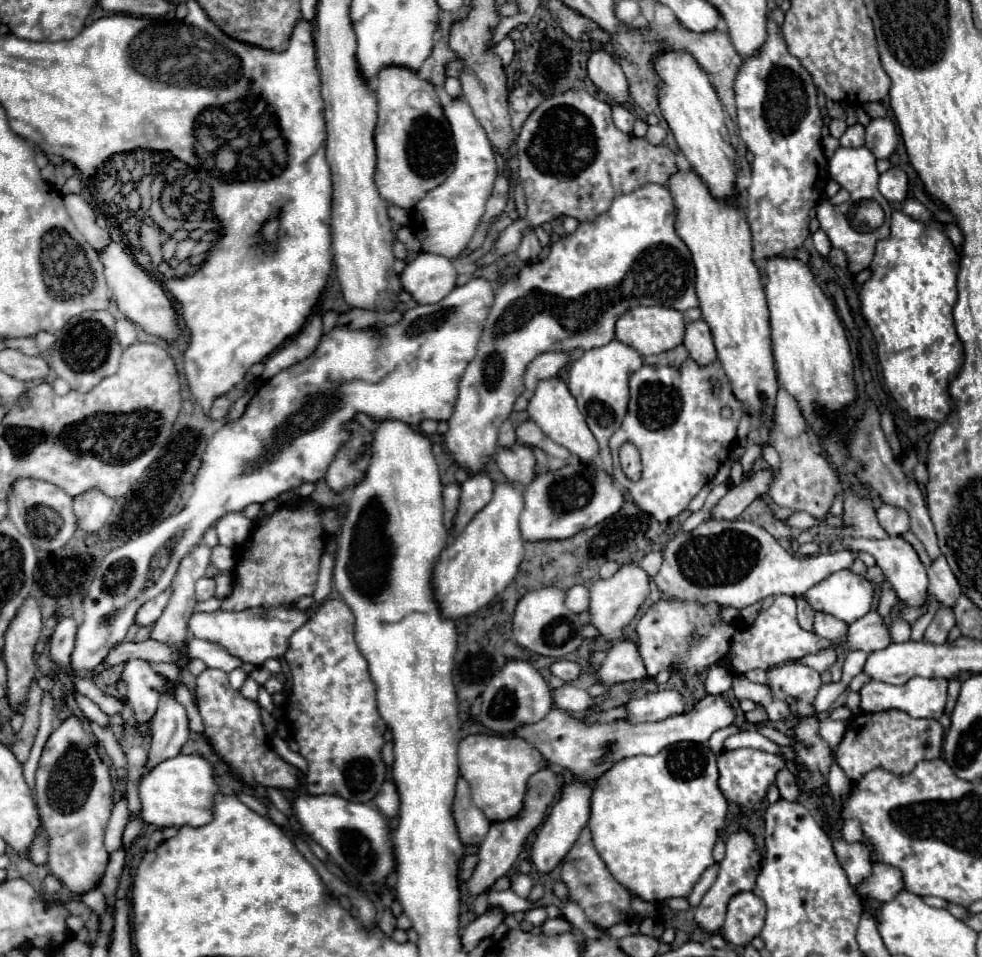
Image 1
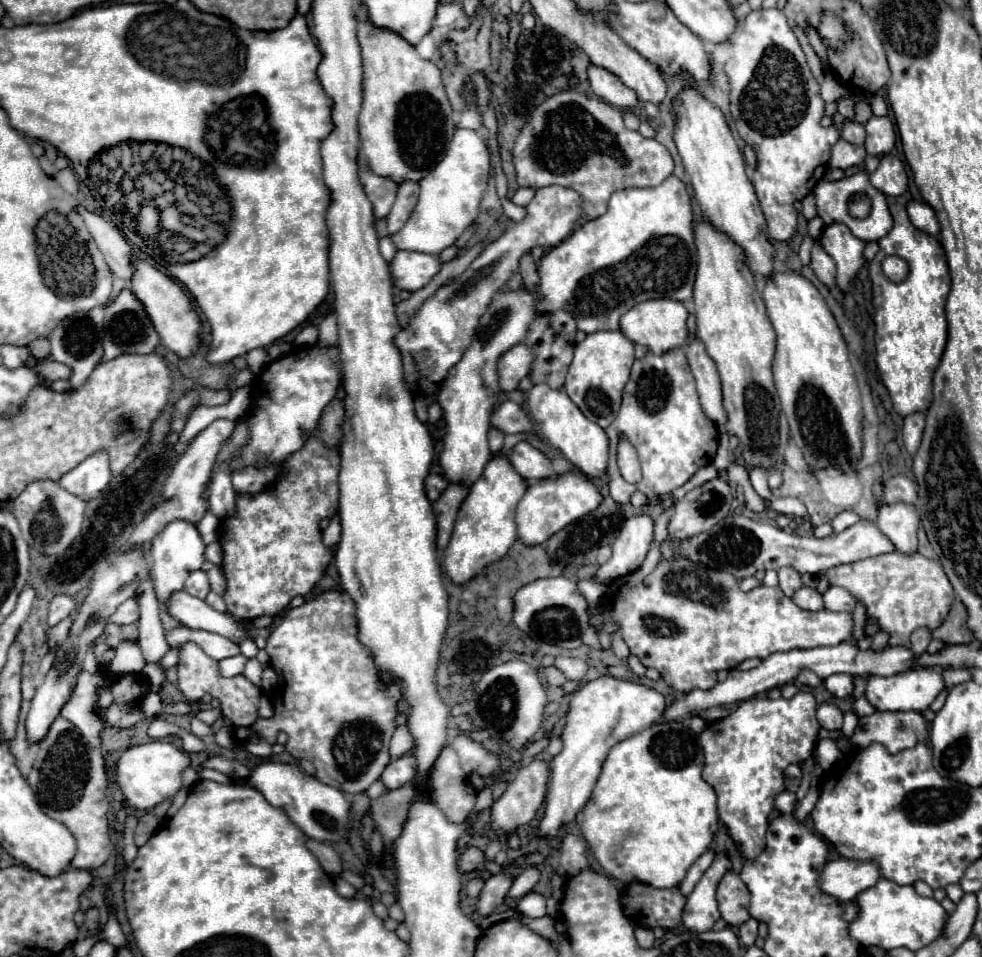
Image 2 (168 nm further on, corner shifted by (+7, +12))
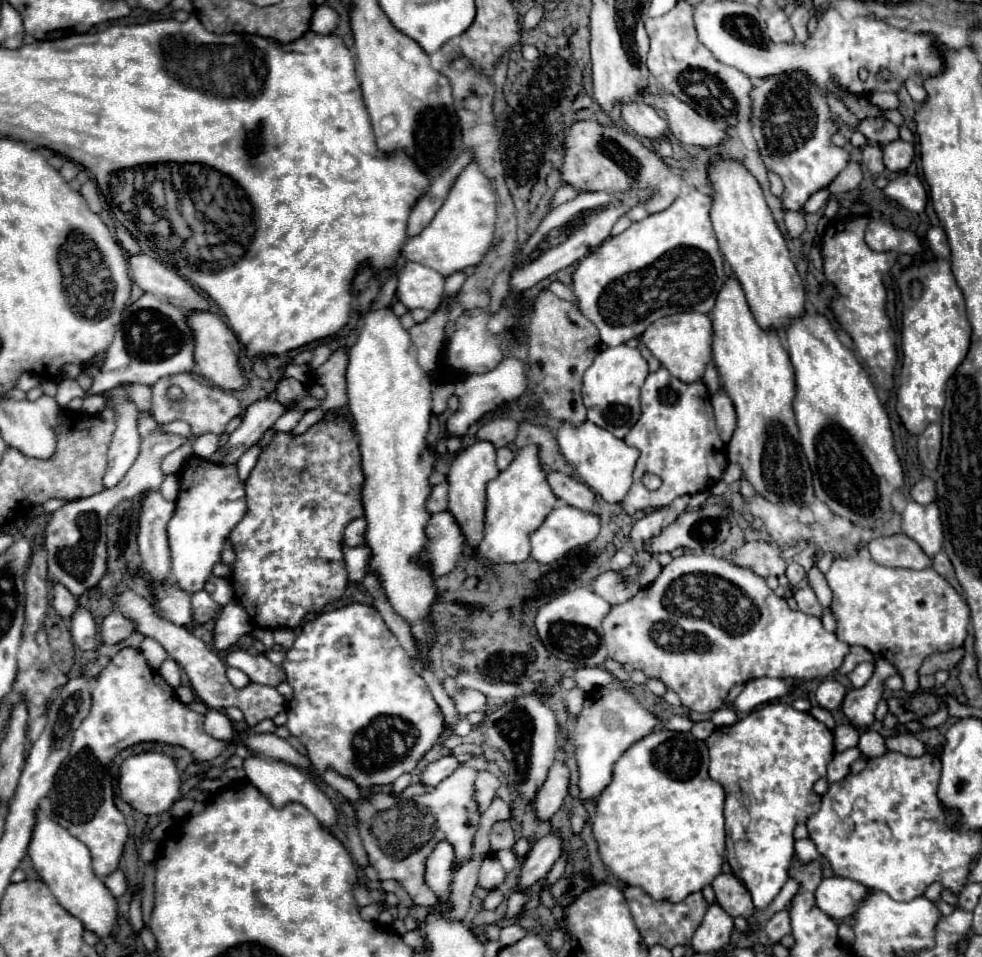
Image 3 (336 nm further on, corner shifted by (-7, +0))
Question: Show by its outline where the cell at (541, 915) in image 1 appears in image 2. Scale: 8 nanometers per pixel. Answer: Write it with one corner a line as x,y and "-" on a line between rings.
530,892
524,898
520,898
516,908
518,908
520,914
524,914
528,918
542,918
542,916
546,916
546,900
544,900
542,894
536,894
536,892

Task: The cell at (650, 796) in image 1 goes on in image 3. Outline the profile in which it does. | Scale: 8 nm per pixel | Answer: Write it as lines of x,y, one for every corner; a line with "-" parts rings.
658,730
620,756
618,790
602,790
596,798
592,832
606,868
624,884
644,888
654,900
682,902
688,894
700,892
722,870
724,860
724,788
708,776
706,744
690,732

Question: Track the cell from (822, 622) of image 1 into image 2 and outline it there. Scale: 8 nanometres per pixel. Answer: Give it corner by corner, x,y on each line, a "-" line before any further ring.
802,586
802,588
794,594
794,602
796,602
800,608
810,610
810,612
824,610
822,594
820,594
816,588
810,588
810,586

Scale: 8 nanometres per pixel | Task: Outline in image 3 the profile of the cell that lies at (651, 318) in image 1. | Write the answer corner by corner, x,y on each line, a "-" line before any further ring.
682,312
660,318
654,326
648,326
640,336
640,342
660,360
660,364
678,380
692,384
702,380
708,362
712,360
712,320
700,312

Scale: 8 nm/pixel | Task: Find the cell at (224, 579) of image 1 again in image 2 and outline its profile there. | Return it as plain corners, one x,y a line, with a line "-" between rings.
212,566
208,570
208,578
210,578
210,588
216,592
216,594
222,594
224,592
224,572
220,566

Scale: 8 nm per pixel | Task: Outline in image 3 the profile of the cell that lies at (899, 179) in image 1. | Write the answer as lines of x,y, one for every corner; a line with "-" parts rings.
900,174
896,180
888,182
884,194
912,212
922,212
926,208
924,184
912,174

